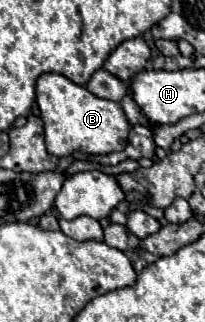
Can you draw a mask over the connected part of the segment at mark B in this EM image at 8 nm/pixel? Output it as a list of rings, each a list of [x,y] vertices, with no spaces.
[[[42,74],[36,82],[36,102],[40,118],[44,122],[46,148],[56,158],[70,156],[72,152],[86,152],[92,156],[104,156],[120,152],[128,144],[130,124],[118,102],[94,96],[84,86],[70,82],[62,74]]]

